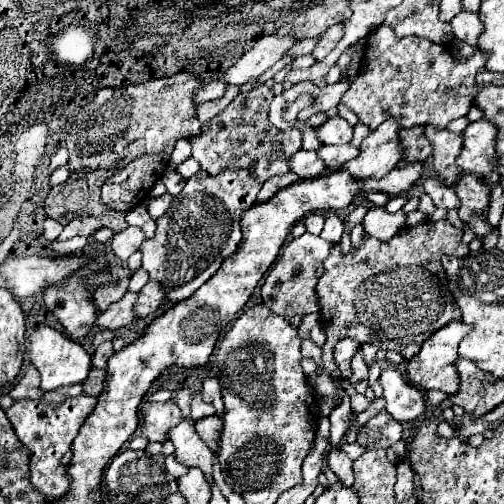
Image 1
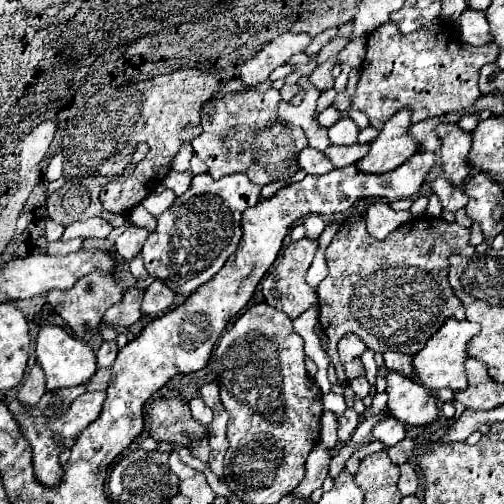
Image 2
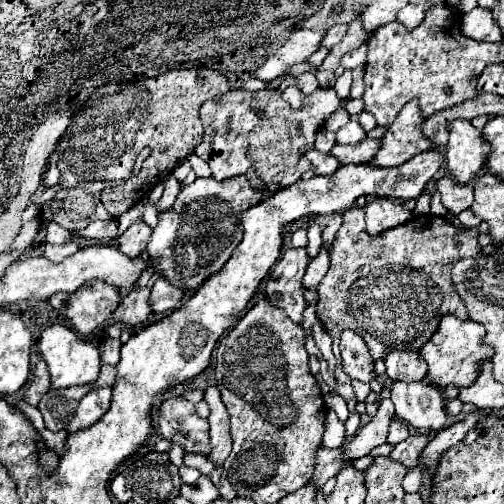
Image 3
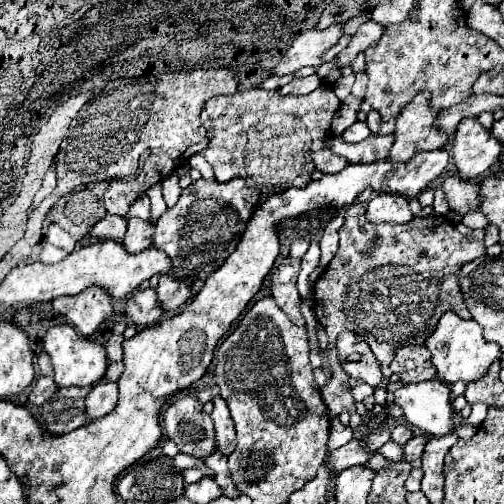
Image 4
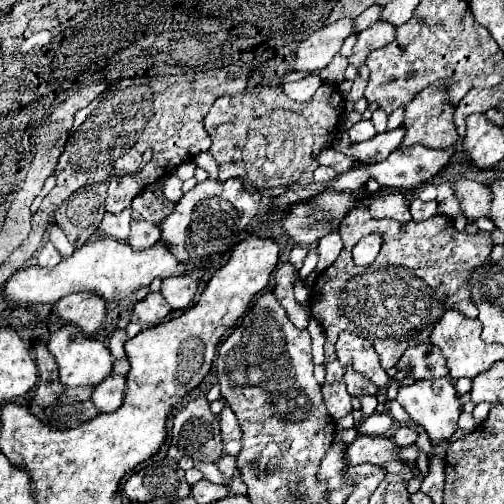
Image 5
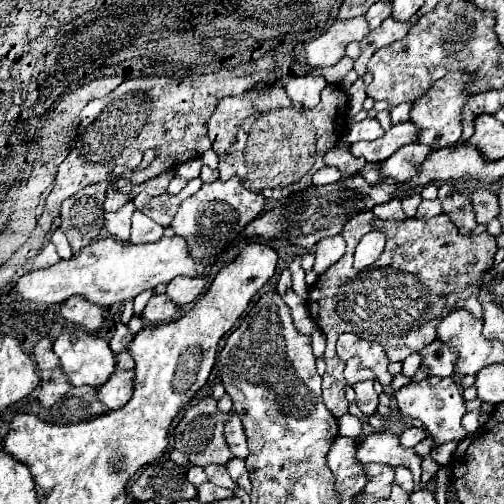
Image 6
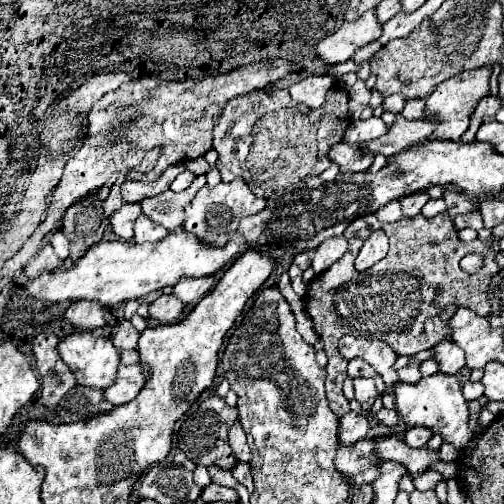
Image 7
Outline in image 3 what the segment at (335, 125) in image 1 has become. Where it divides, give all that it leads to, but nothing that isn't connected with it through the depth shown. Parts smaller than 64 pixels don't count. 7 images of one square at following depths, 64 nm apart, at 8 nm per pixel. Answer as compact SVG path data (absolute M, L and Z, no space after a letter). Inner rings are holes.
M352 118L346 126L342 126L336 134L336 142L338 144L356 144L356 142L362 142L366 138L366 130L358 124L356 118Z

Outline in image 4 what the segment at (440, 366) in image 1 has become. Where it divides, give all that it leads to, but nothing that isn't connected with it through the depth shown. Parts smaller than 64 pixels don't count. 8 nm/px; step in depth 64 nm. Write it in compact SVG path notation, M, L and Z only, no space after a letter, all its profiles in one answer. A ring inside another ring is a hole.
M446 312L440 318L434 334L426 340L426 348L432 354L436 378L444 384L454 384L458 380L468 384L468 382L480 380L480 376L484 376L488 366L500 358L500 348L496 348L496 344L490 344L484 340L484 334L482 334L482 328L478 322L464 320L464 318L456 316L454 312Z

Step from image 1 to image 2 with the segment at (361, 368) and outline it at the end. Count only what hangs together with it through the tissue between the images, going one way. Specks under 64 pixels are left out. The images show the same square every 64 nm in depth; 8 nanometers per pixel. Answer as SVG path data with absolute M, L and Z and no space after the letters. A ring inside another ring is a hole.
M360 374L360 378L350 380L350 388L352 388L360 398L364 398L364 396L370 392L370 384L368 384L368 380L366 380L366 374Z

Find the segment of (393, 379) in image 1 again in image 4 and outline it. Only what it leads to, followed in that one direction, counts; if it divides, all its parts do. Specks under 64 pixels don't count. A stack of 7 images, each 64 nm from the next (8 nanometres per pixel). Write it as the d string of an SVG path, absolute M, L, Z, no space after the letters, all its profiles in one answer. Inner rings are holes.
M440 380L404 384L394 392L394 404L404 412L404 418L430 436L444 436L456 424L456 414L450 406L450 388Z

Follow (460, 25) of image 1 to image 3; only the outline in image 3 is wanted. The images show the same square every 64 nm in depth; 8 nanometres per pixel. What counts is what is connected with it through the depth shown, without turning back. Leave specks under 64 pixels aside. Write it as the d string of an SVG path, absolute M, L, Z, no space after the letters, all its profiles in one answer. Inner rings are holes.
M472 8L462 14L462 34L478 42L500 42L500 28L496 28L492 12L482 8Z

